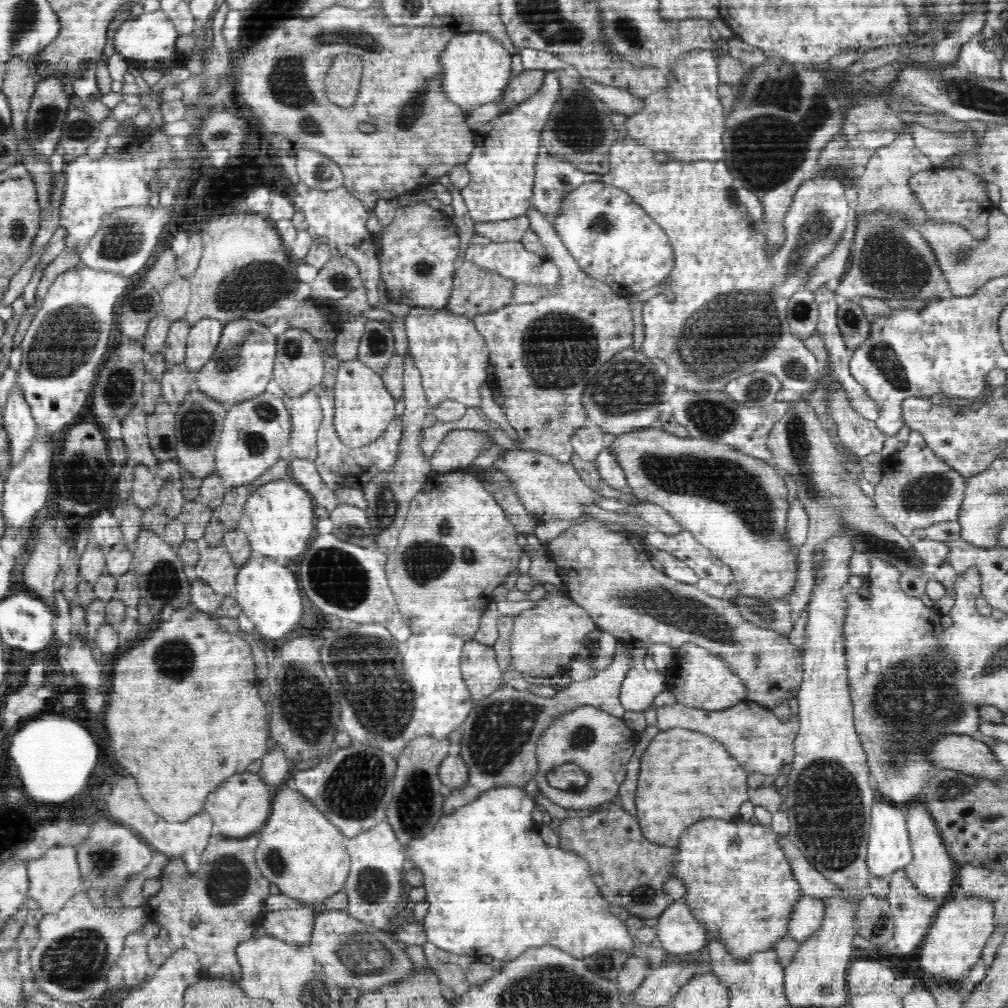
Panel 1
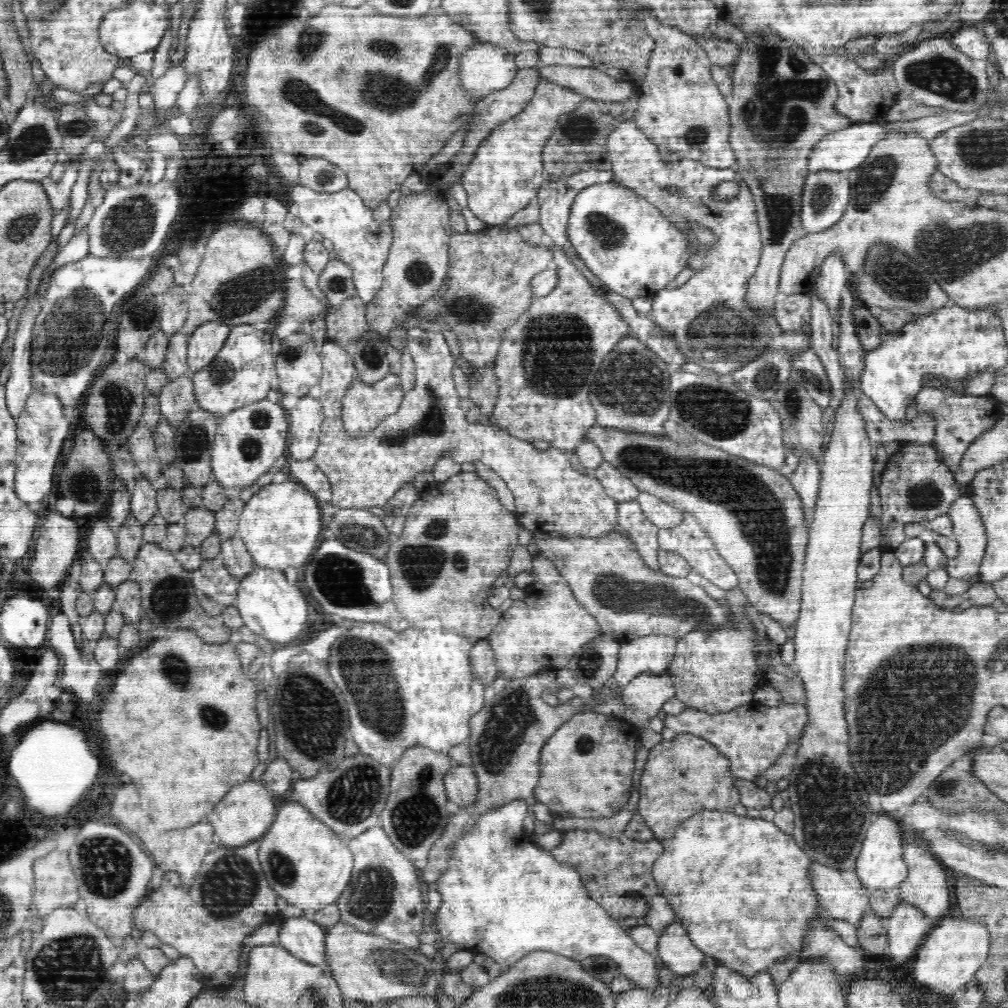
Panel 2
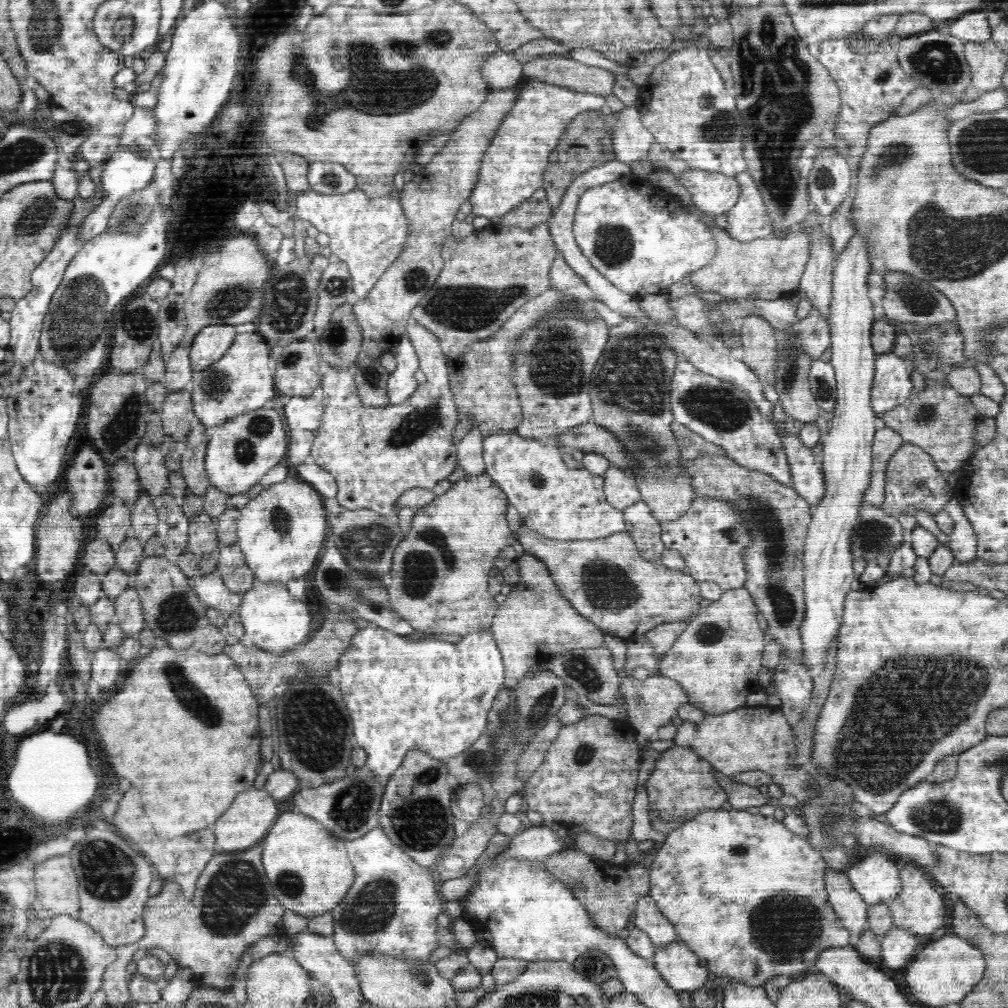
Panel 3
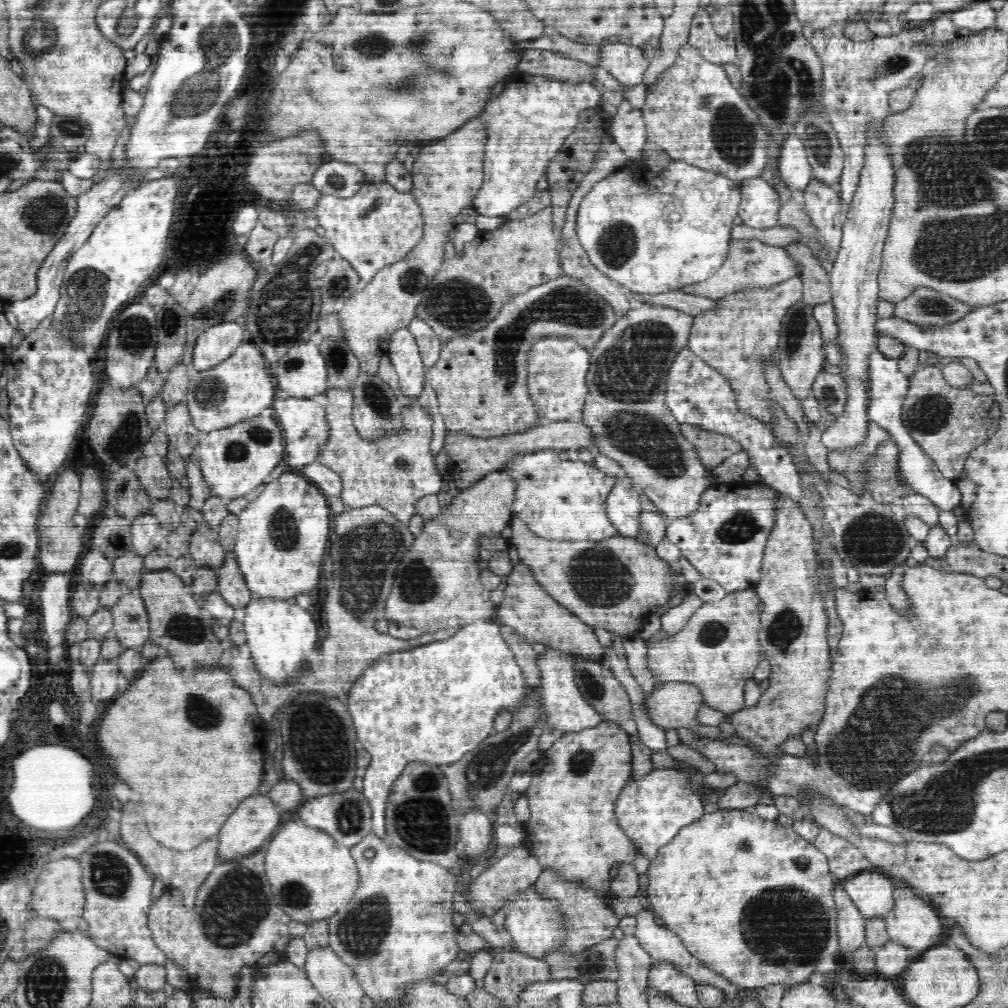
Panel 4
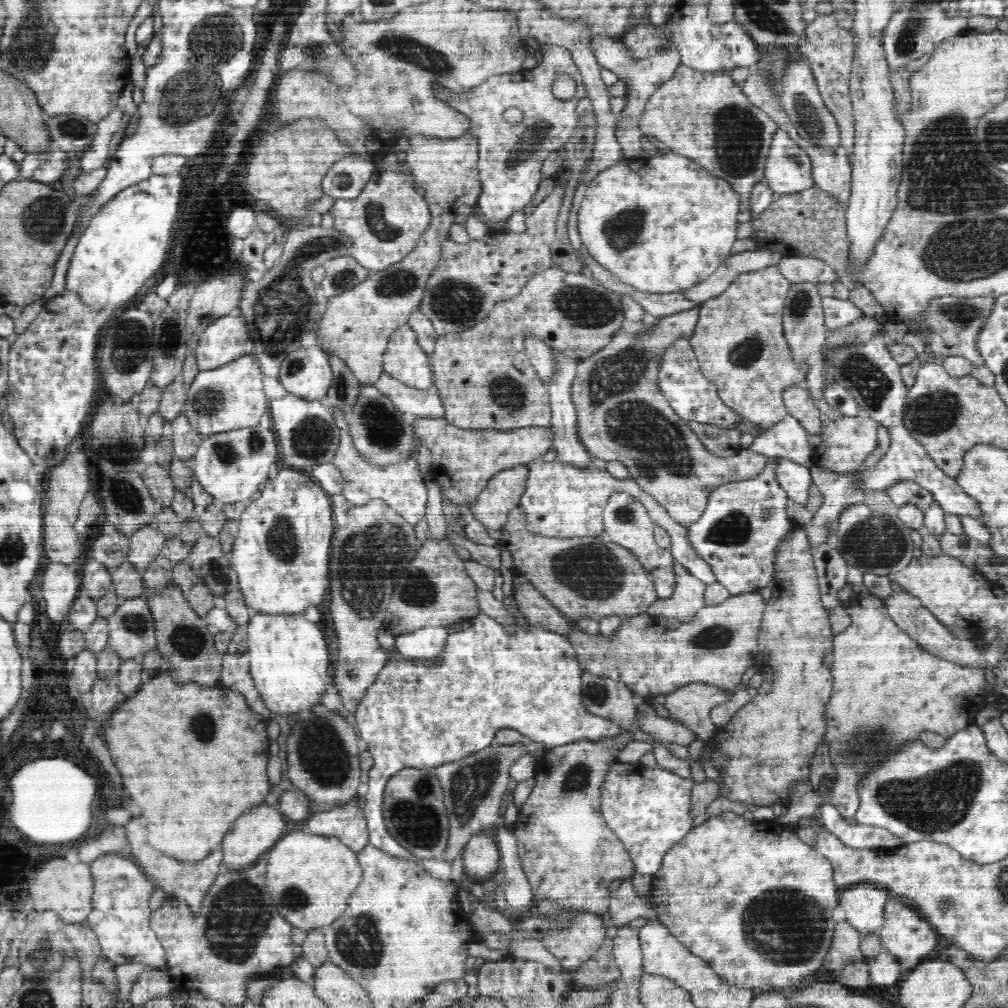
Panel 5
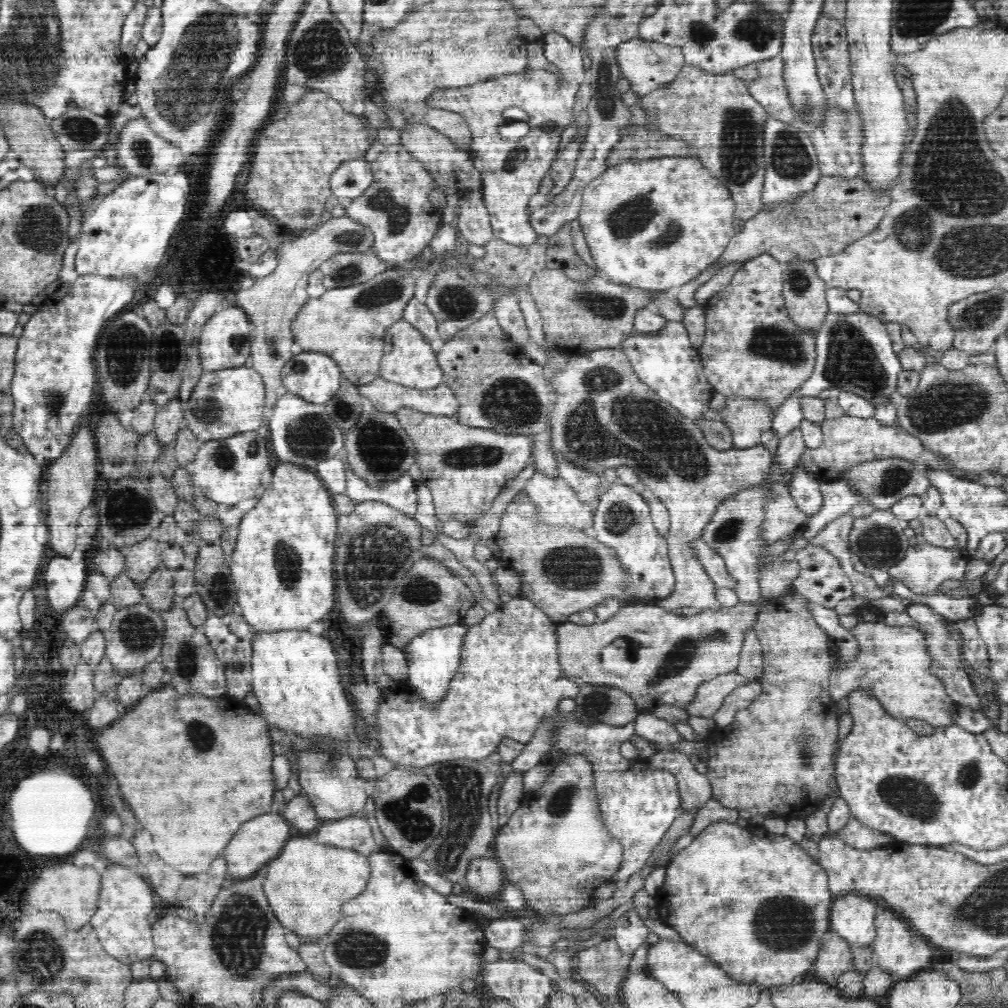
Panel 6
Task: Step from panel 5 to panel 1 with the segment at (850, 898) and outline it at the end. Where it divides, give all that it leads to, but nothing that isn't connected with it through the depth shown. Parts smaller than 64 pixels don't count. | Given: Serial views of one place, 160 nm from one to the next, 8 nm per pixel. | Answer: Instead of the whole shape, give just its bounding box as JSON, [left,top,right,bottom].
[866,799,913,878]

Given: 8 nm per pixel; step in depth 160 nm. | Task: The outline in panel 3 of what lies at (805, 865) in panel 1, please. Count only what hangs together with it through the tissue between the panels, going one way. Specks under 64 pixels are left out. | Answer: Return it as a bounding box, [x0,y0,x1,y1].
[824,867,868,935]

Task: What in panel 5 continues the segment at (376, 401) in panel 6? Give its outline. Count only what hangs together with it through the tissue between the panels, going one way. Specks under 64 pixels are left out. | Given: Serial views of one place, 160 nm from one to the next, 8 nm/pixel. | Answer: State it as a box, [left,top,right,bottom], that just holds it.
[373,373,444,418]

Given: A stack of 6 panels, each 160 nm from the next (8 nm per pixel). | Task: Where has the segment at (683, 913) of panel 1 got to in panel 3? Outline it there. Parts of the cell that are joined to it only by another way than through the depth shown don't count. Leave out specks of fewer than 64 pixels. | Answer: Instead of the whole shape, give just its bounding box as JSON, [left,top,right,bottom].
[654,941,710,993]

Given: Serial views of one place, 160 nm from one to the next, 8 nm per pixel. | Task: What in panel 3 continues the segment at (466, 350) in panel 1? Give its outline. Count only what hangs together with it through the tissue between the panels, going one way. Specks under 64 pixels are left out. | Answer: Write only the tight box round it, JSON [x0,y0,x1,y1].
[309,321,625,540]

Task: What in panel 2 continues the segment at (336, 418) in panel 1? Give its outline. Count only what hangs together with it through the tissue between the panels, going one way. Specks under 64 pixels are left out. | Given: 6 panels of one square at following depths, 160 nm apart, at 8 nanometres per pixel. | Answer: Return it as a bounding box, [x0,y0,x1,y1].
[342,372,404,436]

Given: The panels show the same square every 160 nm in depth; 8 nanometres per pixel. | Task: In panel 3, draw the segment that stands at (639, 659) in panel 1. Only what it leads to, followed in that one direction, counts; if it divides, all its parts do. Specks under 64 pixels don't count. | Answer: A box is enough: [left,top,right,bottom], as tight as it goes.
[604,633,688,758]

